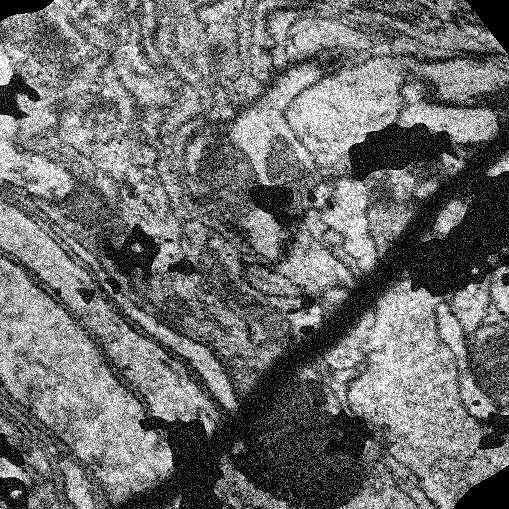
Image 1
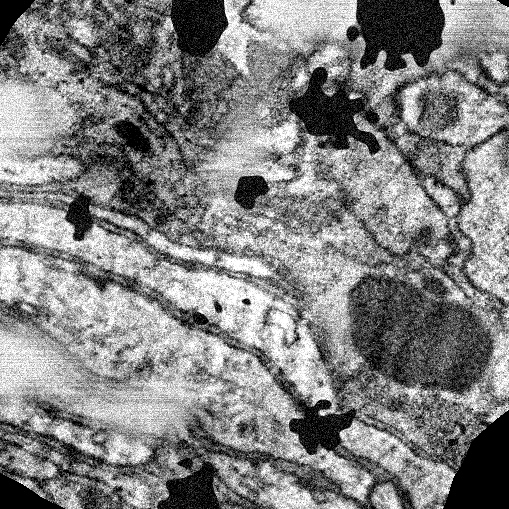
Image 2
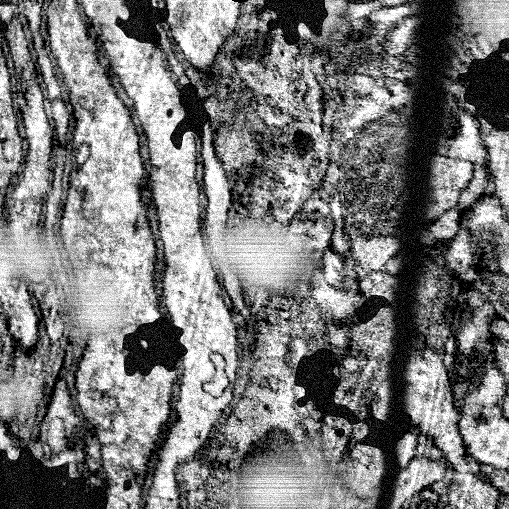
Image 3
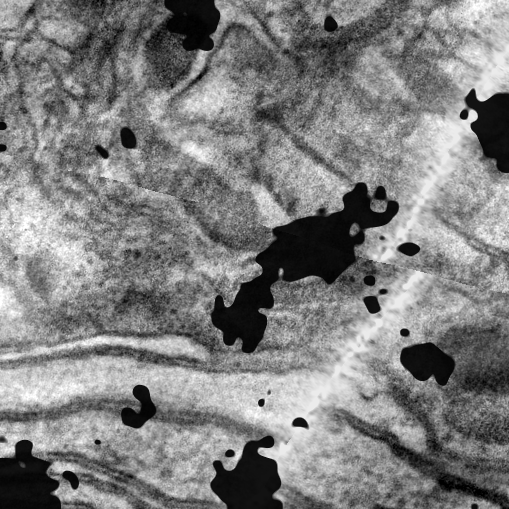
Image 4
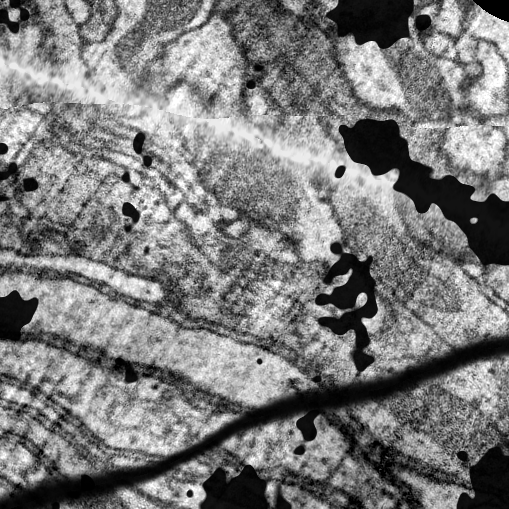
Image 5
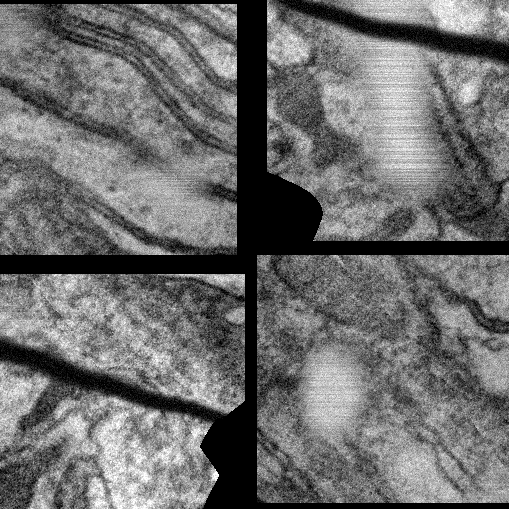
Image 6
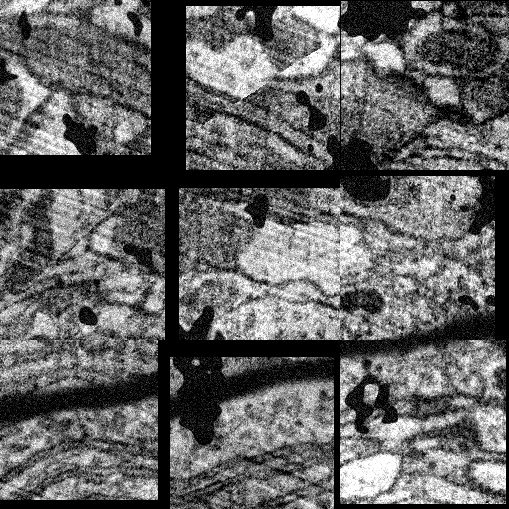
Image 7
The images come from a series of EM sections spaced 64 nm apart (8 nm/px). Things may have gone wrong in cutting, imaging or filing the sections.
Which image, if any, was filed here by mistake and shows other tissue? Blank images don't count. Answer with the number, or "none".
none

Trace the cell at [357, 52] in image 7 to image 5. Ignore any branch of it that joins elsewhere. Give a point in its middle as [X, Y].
[477, 145]

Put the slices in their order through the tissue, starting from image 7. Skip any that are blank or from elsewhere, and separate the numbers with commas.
7, 6, 5, 4, 3, 2, 1

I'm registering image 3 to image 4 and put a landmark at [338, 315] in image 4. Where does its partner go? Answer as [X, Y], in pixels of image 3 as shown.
[290, 339]

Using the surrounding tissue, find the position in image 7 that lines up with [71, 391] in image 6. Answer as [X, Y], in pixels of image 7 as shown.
[31, 253]

